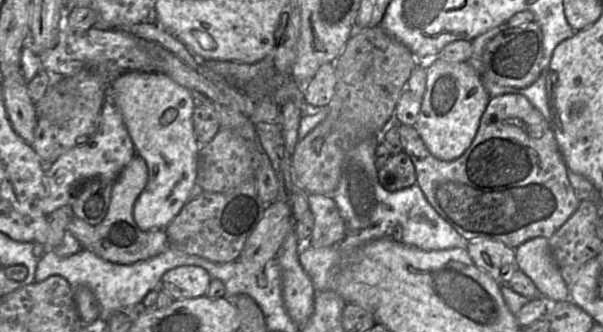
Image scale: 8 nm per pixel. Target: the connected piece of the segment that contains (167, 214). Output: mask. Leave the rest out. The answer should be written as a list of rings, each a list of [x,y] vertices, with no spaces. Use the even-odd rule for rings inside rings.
[[[129,71],[116,77],[110,86],[112,98],[123,117],[137,155],[145,160],[148,167],[148,183],[134,204],[134,220],[143,231],[166,229],[184,207],[197,183],[200,144],[195,136],[193,113],[198,103],[189,90],[163,72]]]

